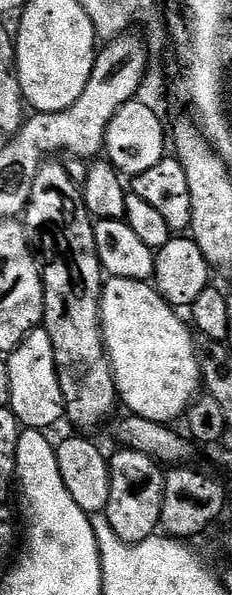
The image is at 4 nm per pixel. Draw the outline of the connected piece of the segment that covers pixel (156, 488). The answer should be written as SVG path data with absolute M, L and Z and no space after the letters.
M118 450L108 460L110 466L110 493L105 516L116 530L116 538L125 544L144 542L149 536L159 531L162 523L162 503L164 502L164 486L166 472L163 465L143 452Z

